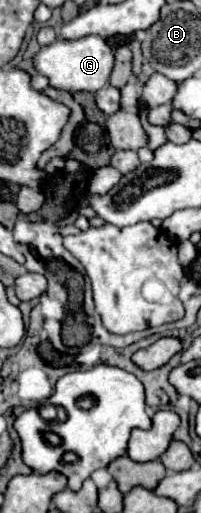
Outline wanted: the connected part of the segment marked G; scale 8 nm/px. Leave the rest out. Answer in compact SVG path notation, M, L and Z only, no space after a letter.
M84 36L80 40L56 40L50 46L40 48L36 54L36 68L40 74L50 78L50 86L68 92L96 92L106 86L114 66L112 48L100 36Z

